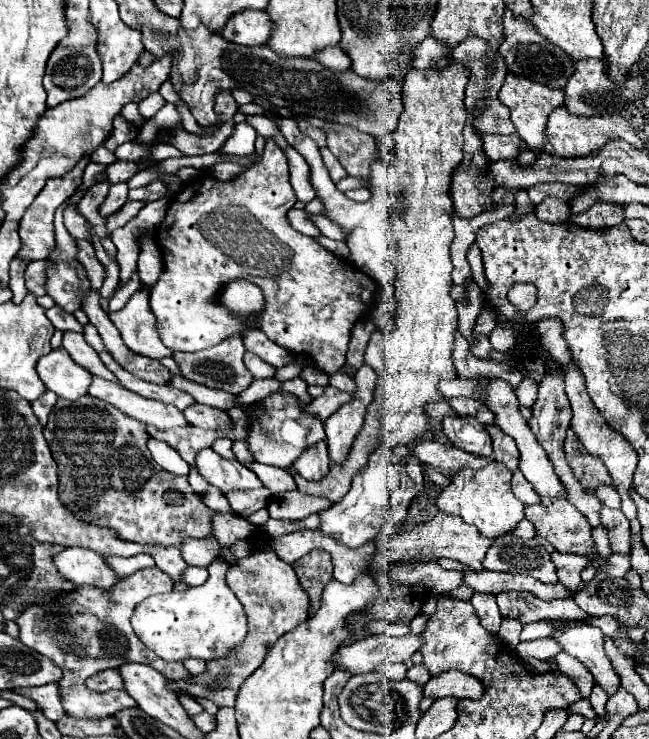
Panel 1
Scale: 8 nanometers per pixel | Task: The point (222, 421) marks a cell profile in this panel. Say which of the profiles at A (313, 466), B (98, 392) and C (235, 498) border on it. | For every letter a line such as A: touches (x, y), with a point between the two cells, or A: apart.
A: apart
B: touches (184, 417)
C: apart

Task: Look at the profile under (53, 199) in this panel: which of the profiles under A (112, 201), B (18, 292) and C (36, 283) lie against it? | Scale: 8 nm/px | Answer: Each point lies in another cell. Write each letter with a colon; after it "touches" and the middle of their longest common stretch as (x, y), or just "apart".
A: apart
B: touches (21, 260)
C: touches (37, 259)

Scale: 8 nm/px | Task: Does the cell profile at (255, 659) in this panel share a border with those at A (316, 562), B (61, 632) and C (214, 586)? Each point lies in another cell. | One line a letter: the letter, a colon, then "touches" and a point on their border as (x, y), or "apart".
A: touches (302, 589)
B: touches (181, 681)
C: touches (243, 610)

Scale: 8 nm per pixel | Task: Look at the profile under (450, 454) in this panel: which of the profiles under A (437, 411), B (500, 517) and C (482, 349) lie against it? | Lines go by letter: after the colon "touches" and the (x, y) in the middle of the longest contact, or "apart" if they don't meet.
A: apart
B: touches (471, 467)
C: apart

